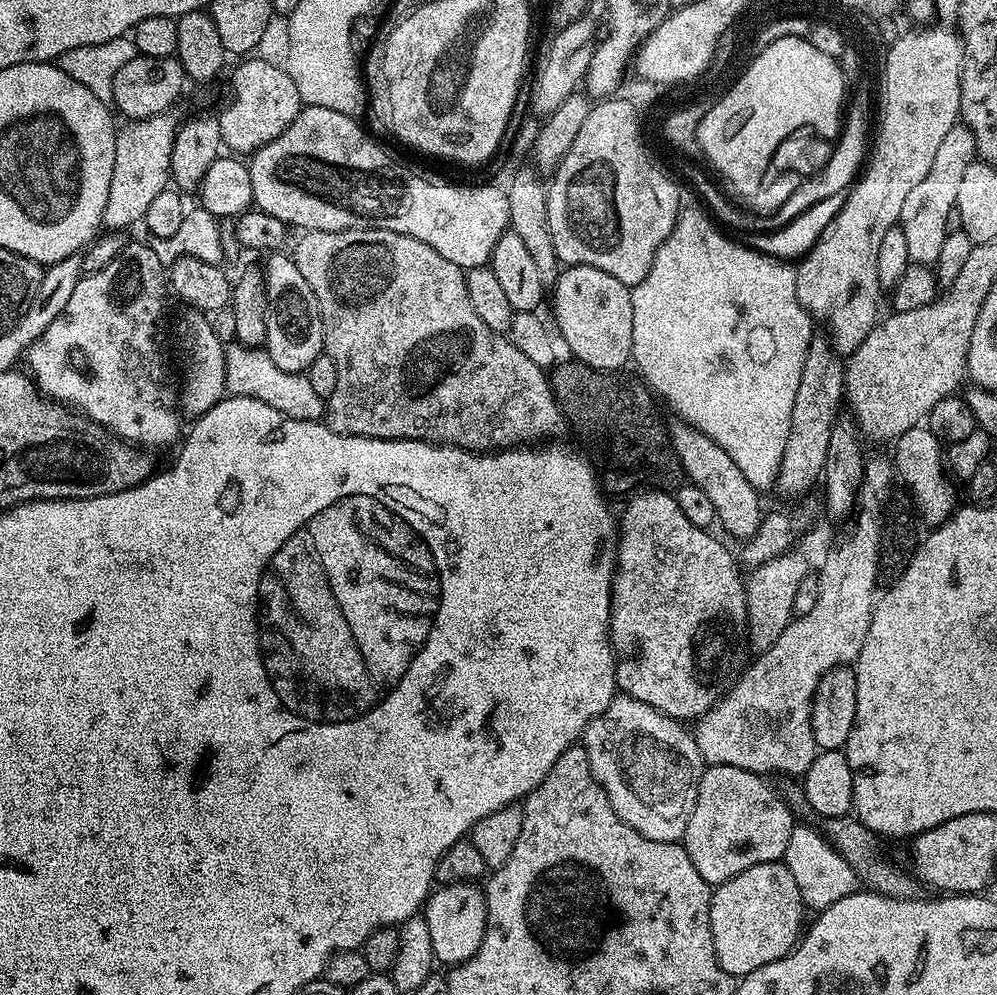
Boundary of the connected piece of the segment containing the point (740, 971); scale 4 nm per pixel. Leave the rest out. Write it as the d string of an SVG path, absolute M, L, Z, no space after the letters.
M762 862L715 885L710 902L710 930L722 970L743 978L758 966L780 960L795 949L805 927L806 905L794 874L783 862Z

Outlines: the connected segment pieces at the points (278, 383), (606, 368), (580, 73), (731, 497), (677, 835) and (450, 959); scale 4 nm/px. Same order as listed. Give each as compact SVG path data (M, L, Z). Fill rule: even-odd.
M233 342L225 347L224 361L226 362L224 386L231 395L253 396L254 398L258 398L258 402L266 402L266 406L274 406L274 410L278 410L290 418L298 418L299 420L319 421L325 415L325 397L319 396L317 391L314 390L314 386L310 384L310 378L303 372L278 370L278 366L274 366L274 362L268 357L267 351L260 348L247 348L242 343Z
M573 264L565 267L556 277L556 283L550 292L552 316L556 319L555 331L570 346L572 356L579 363L597 368L599 372L615 373L624 363L632 360L632 335L634 334L634 310L629 285L618 282L610 274L597 268Z
M580 14L576 19L559 29L560 32L548 44L548 49L540 56L536 64L536 81L532 84L532 104L540 118L552 115L570 93L577 91L582 79L587 75L590 62L596 53L598 35L596 36L596 20L588 14Z
M678 422L669 431L669 443L673 455L680 460L685 476L691 483L698 485L710 497L716 508L717 521L732 536L747 540L757 532L764 509L760 506L759 491L753 487L737 463L708 435L684 422Z
M618 694L610 706L598 714L598 718L589 722L582 737L582 747L588 751L590 758L590 770L604 787L615 813L651 841L681 841L698 802L698 786L706 765L696 745L695 735L684 728L687 727L681 721L662 714L654 706Z
M476 882L446 884L437 887L429 895L422 915L426 926L430 926L430 942L441 965L455 966L466 962L482 946L484 931L488 925L488 907L484 888Z

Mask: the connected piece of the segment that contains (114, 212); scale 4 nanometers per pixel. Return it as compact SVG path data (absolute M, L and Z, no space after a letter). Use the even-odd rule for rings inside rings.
M171 115L151 116L145 120L131 121L128 129L121 131L116 137L116 158L114 174L110 184L110 198L106 200L106 210L104 211L103 227L108 230L124 230L131 224L139 225L143 221L146 210L150 202L163 188L169 187L172 147L175 144L176 133L178 129L177 121L171 120Z

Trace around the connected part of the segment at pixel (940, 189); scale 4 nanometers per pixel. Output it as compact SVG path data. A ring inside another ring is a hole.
M958 122L938 142L938 150L934 154L934 162L930 170L914 190L910 190L902 205L899 227L902 234L906 234L906 247L910 249L910 261L913 264L932 266L937 263L942 251L942 244L946 241L950 231L948 219L953 219L954 209L958 202L958 190L962 183L962 173L966 166L977 159L976 139L974 134L962 122Z

